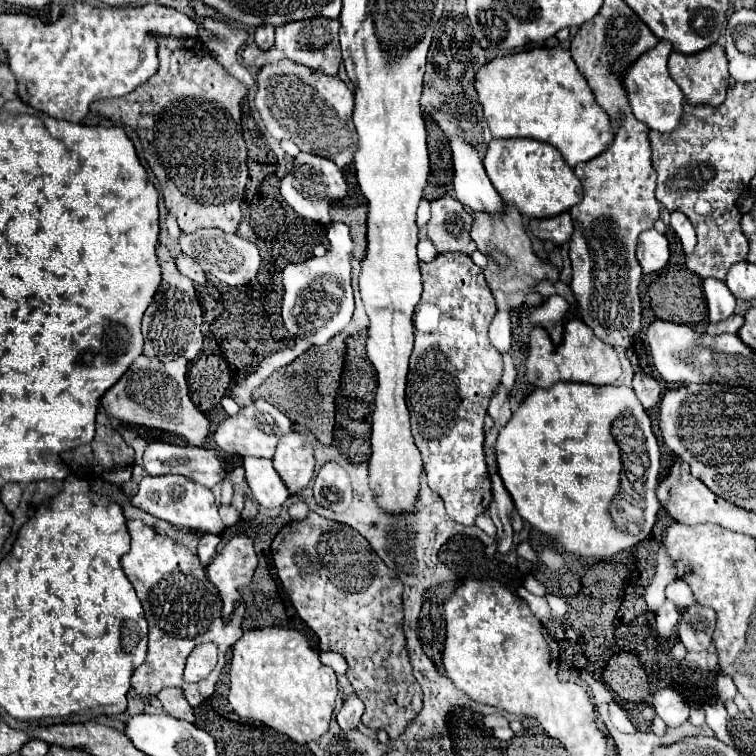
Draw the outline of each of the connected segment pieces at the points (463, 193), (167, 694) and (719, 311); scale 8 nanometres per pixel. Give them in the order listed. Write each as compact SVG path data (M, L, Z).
M454 136L450 140L450 148L454 160L456 198L476 212L502 214L504 202L502 198L498 198L498 192L490 184L476 150L470 144L466 144L460 136Z
M164 688L158 694L158 700L162 702L164 710L170 716L180 718L180 720L186 720L186 722L190 723L195 722L194 709L186 702L186 696L182 694L182 688Z
M706 278L704 280L704 294L708 300L708 320L710 322L722 322L728 316L734 314L736 298L724 284L724 280Z

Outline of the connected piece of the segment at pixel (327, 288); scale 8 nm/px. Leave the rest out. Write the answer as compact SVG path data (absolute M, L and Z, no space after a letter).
M340 222L330 224L328 240L330 240L330 250L324 254L324 258L310 258L302 264L288 264L282 270L284 326L292 336L300 336L314 346L322 346L332 336L342 332L350 324L354 312L354 296L350 286L350 276L352 276L350 260L354 252L354 242L350 236L350 228Z

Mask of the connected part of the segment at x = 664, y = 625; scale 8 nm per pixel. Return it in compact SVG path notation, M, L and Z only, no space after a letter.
M666 600L656 610L656 628L658 628L658 634L664 636L664 638L672 638L672 632L674 632L676 624L678 624L678 618L680 618L678 608L672 602Z

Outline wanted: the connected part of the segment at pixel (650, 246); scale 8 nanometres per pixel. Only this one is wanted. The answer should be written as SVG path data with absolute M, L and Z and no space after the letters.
M654 228L644 230L640 234L640 240L638 240L636 258L638 258L644 274L662 270L668 264L668 258L670 258L670 248L668 248L666 236L656 232Z

